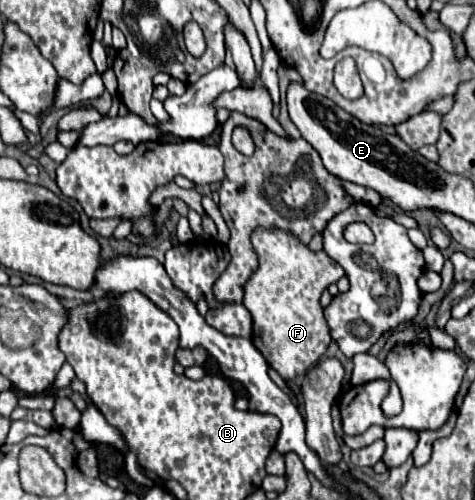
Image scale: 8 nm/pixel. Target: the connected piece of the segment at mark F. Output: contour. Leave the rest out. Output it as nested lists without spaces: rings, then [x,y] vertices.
[[[257,228],[251,242],[259,256],[259,270],[245,284],[243,306],[253,316],[253,344],[271,368],[285,380],[293,380],[313,368],[331,342],[319,298],[345,272],[325,252],[311,252],[285,230]]]

